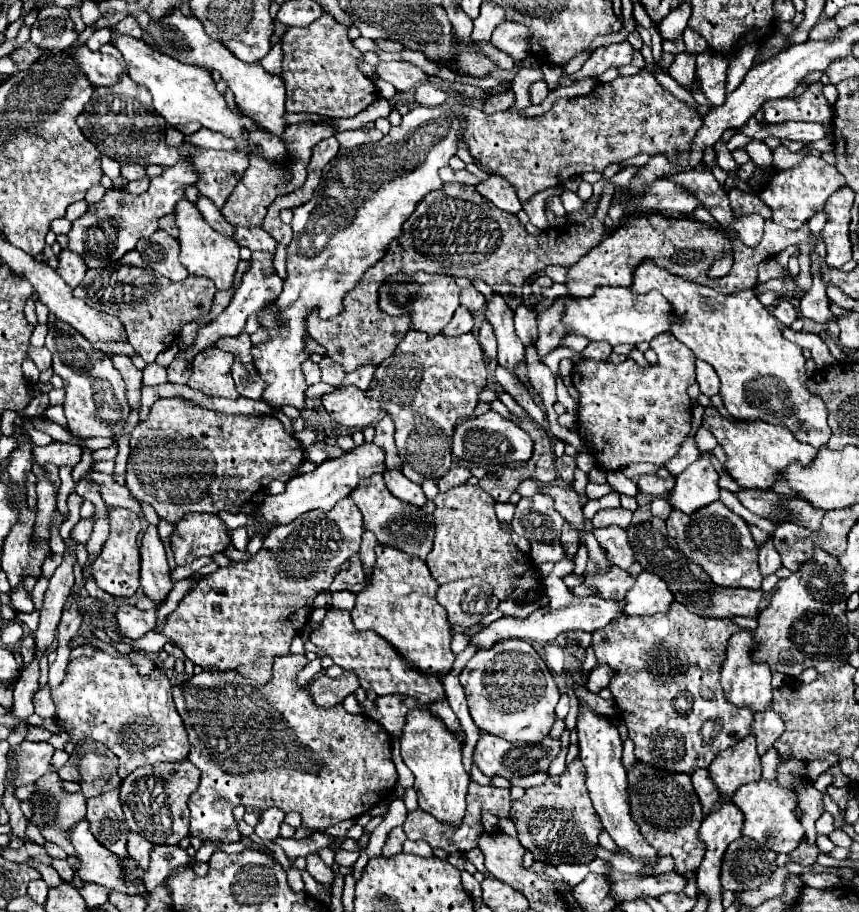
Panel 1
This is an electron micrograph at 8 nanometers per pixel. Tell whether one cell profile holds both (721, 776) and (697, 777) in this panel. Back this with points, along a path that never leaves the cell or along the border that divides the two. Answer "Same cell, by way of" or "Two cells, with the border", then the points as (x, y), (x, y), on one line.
Two cells, with the border (708, 769), (708, 774), (710, 775), (711, 781), (714, 782), (715, 789), (718, 791), (719, 794), (719, 798), (714, 802), (711, 811)

